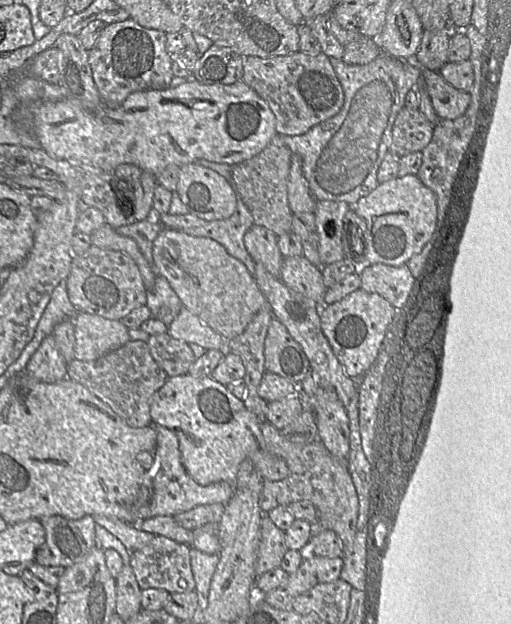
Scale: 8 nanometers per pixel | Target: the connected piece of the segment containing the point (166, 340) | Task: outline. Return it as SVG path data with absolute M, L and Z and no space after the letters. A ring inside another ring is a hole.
M167 332L150 336L146 342L151 356L168 377L187 374L197 359L188 343L172 338Z

